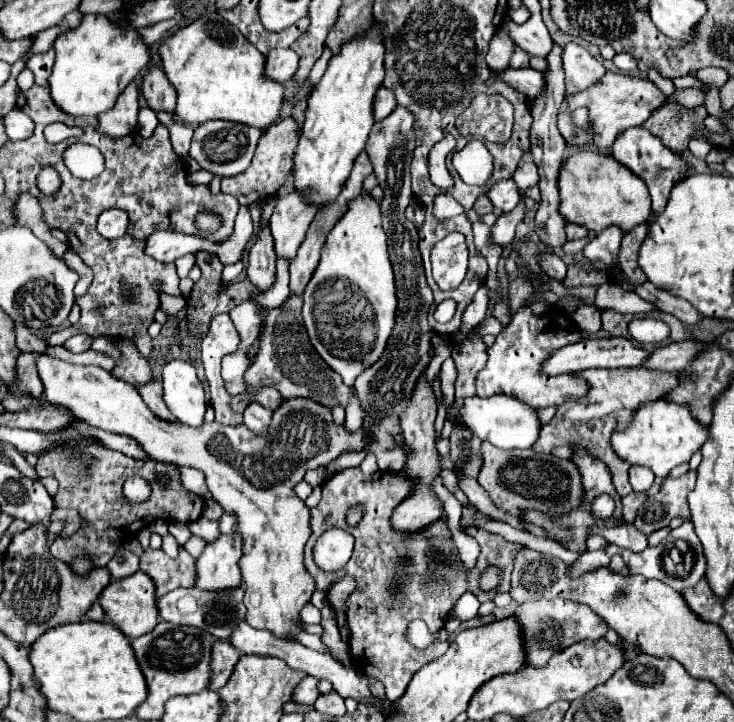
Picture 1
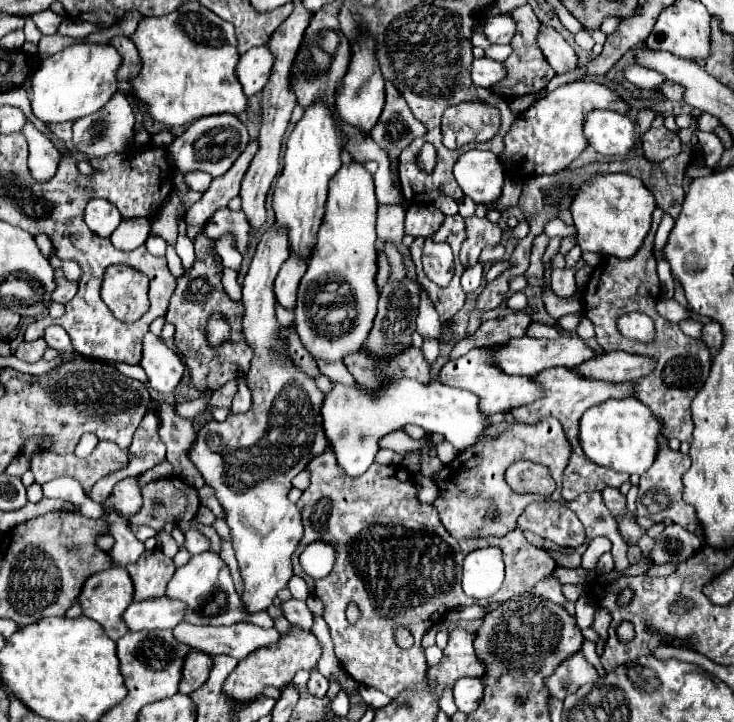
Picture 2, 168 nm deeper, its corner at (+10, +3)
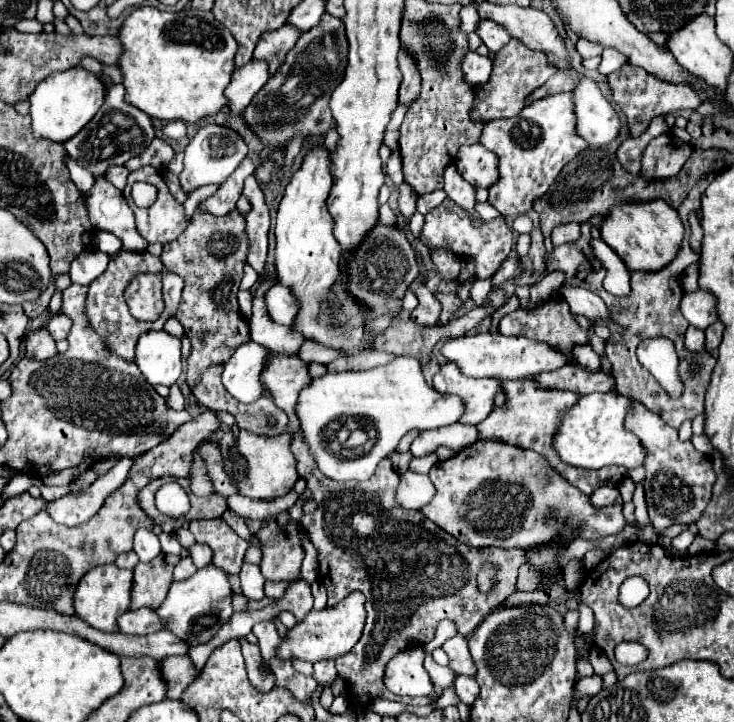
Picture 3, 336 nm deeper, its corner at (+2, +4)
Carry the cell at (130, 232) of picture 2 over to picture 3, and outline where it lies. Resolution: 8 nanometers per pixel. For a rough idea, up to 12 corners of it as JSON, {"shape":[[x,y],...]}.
{"shape":[[96,233],[94,245],[104,253],[116,253],[122,243],[112,233]]}

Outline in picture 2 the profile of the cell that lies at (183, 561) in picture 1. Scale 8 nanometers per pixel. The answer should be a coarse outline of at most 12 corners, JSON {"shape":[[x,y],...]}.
{"shape":[[160,548],[126,566],[134,600],[160,598],[174,562]]}

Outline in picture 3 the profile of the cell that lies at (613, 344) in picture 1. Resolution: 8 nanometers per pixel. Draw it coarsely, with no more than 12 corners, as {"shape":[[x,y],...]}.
{"shape":[[476,333],[442,353],[470,377],[534,377],[572,361],[528,337]]}

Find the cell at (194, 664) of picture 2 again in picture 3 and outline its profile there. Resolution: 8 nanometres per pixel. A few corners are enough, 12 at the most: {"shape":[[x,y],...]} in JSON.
{"shape":[[188,655],[164,657],[168,699],[180,699],[200,677]]}

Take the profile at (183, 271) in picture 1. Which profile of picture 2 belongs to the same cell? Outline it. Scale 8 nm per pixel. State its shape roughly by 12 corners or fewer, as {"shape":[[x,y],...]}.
{"shape":[[252,140],[238,162],[214,178],[202,200],[188,212],[202,226],[240,192],[240,182],[258,150]]}

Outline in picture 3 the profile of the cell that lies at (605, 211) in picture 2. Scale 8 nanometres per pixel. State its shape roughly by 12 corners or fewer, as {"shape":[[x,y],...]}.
{"shape":[[666,201],[618,203],[602,241],[634,271],[674,259],[684,227]]}

